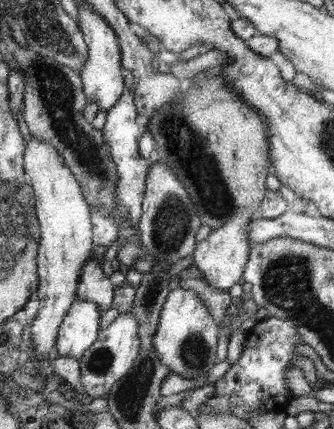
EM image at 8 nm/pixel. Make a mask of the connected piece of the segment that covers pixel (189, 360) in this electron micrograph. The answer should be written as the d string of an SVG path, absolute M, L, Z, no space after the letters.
M179 287L168 295L164 309L161 311L158 333L152 343L155 344L156 352L171 373L181 375L187 380L201 380L203 375L215 365L219 329L215 317L211 315L197 292Z

